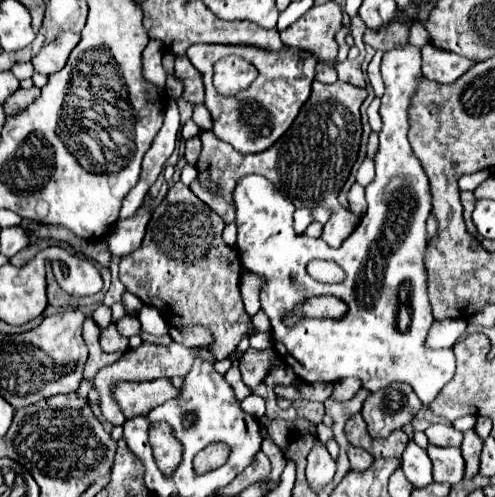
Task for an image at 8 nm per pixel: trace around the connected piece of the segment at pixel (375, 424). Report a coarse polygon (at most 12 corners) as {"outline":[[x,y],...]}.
{"outline":[[390,383],[364,399],[372,437],[410,423],[422,403],[406,383]]}

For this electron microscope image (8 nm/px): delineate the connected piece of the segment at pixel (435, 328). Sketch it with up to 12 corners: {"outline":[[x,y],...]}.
{"outline":[[462,319],[434,321],[426,347],[452,347],[468,323]]}

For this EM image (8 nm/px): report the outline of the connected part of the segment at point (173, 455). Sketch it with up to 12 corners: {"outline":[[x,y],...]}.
{"outline":[[164,422],[152,424],[149,443],[160,471],[170,475],[182,447]]}

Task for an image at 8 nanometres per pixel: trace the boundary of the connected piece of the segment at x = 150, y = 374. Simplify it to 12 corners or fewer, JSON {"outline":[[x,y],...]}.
{"outline":[[178,343],[128,349],[92,379],[112,427],[124,425],[110,385],[184,377],[194,359],[216,363],[208,349]]}

